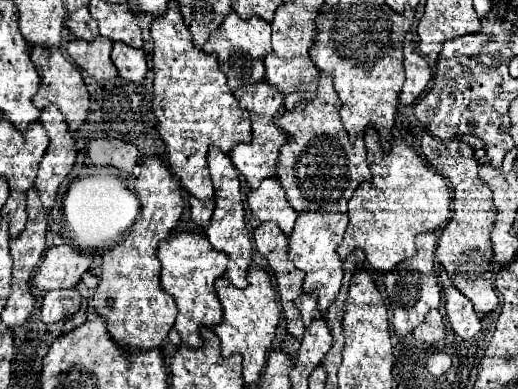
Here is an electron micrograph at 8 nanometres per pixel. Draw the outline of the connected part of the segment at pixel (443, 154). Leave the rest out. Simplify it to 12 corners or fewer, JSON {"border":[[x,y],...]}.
{"border":[[427,132],[450,181],[452,219],[436,259],[478,313],[498,307],[492,191],[468,143]]}

